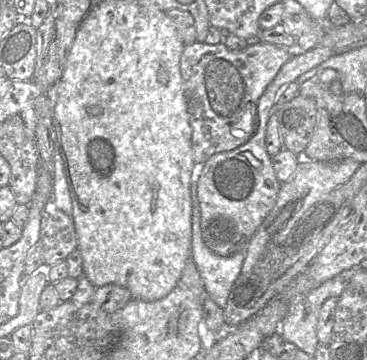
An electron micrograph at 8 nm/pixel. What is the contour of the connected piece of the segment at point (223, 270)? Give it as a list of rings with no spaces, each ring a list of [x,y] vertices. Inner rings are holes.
[[[199,168],[193,170],[191,178],[192,203],[192,259],[200,274],[205,290],[220,308],[224,309],[230,290],[241,273],[245,251],[229,257],[213,253],[203,242],[200,225],[200,204],[197,197]]]

